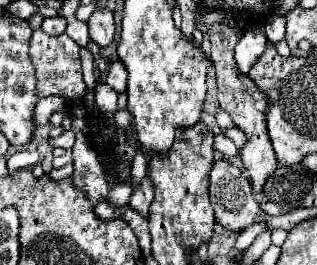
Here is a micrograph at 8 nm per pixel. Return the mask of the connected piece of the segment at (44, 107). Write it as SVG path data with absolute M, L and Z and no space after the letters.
M45 98L45 100L39 100L37 106L35 106L35 114L33 114L35 126L45 126L53 112L65 110L65 108L67 108L67 104L61 98Z

